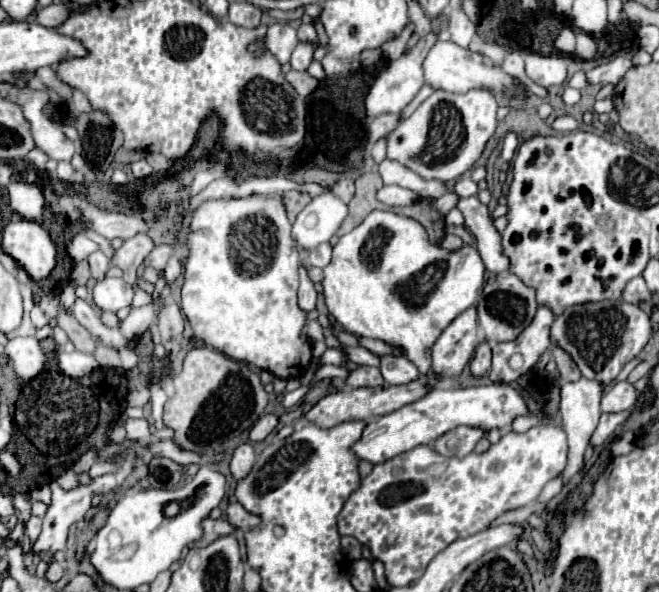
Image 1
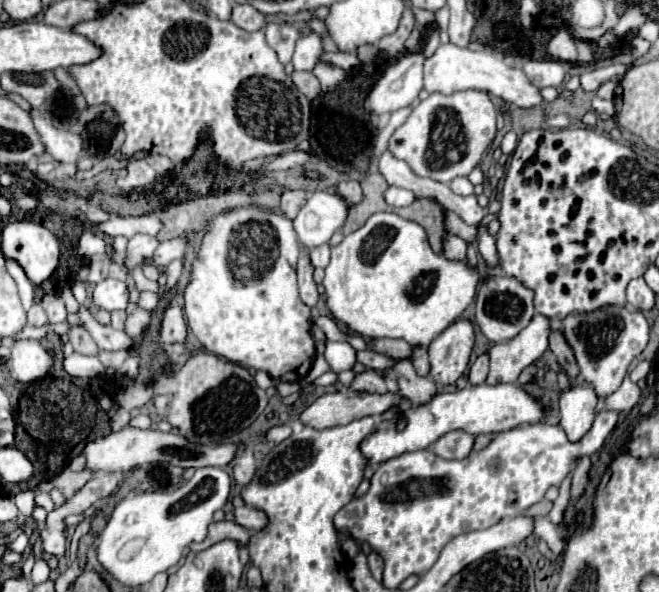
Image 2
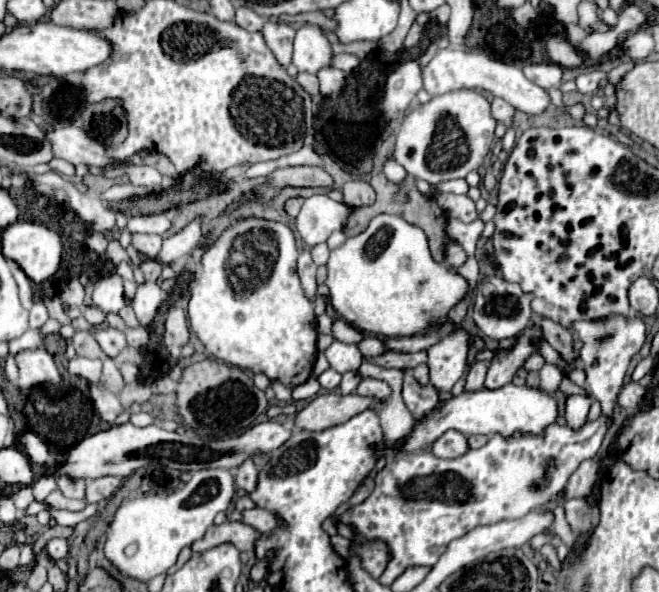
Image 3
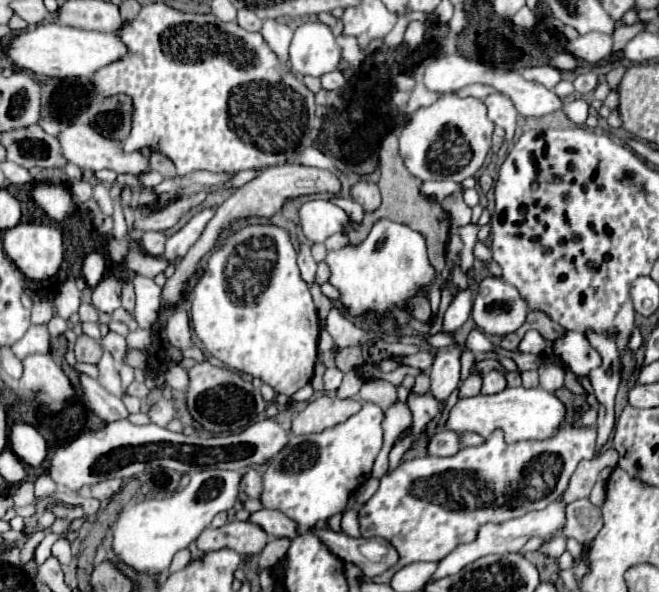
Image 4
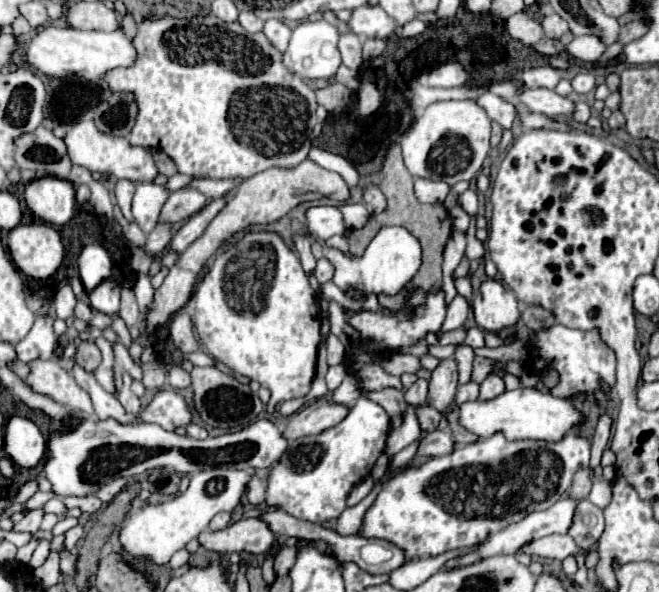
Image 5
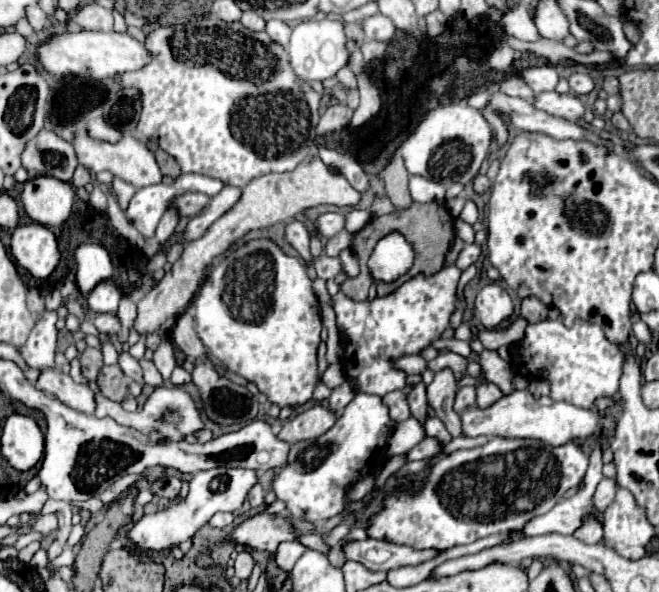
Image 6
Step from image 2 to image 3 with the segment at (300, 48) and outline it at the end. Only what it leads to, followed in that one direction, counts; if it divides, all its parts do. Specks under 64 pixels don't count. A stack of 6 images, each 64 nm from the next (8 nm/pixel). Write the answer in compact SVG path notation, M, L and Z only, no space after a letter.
M312 24L302 26L294 38L292 64L300 72L316 74L320 68L330 66L330 60L332 60L332 48L326 36L322 34L320 26Z

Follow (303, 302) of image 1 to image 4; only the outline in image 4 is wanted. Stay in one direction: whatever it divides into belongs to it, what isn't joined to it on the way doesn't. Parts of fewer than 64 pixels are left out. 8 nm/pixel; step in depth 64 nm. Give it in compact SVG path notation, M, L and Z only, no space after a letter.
M302 244L300 252L298 252L298 268L302 274L302 280L312 286L314 284L314 274L316 274L316 262L310 254L310 244Z

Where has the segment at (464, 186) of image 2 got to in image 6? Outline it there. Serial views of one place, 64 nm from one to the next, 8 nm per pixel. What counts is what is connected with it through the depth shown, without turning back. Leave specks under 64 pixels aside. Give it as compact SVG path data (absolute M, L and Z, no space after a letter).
M422 176L410 178L410 194L416 202L444 202L446 188L438 182L426 180Z

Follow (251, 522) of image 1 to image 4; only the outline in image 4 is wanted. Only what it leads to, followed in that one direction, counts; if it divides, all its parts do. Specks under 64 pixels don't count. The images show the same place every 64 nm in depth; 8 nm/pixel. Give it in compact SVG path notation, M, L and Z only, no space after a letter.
M258 510L258 512L252 512L250 518L248 518L252 524L258 524L266 534L268 538L294 538L296 536L296 522L286 518L282 512L278 510Z

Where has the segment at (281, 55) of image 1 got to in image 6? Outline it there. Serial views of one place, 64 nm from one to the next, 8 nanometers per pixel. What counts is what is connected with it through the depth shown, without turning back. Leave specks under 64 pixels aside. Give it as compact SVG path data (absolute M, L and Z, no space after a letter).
M268 20L268 22L266 22L266 34L268 34L276 44L282 44L284 48L286 48L286 44L288 44L288 40L290 40L290 32L292 32L292 28L290 28L286 22L282 22L282 20Z

